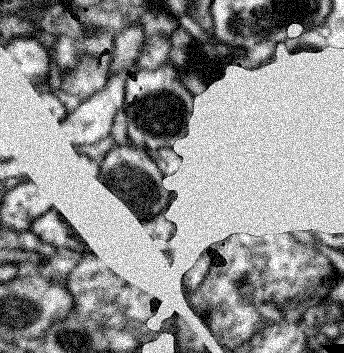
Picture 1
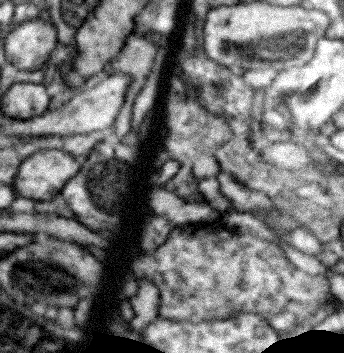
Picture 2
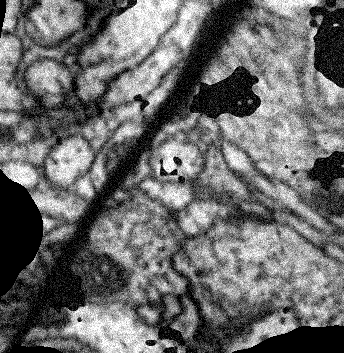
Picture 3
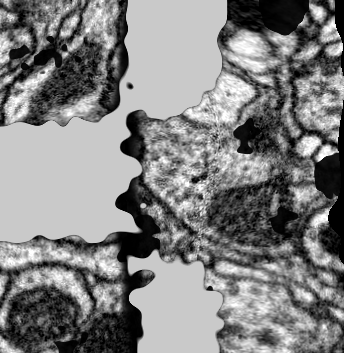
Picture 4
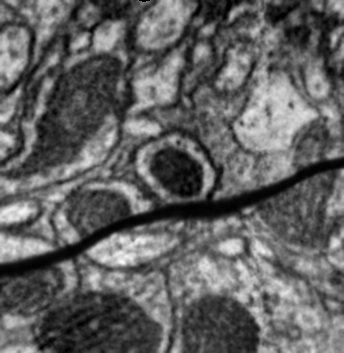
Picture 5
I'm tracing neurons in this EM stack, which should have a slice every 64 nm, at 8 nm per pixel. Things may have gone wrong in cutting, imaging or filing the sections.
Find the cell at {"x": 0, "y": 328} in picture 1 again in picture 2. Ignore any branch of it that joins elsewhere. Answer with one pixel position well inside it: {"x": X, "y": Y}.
{"x": 53, "y": 272}

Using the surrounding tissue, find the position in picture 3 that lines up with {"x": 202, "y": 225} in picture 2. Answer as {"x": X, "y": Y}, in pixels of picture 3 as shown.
{"x": 241, "y": 212}

